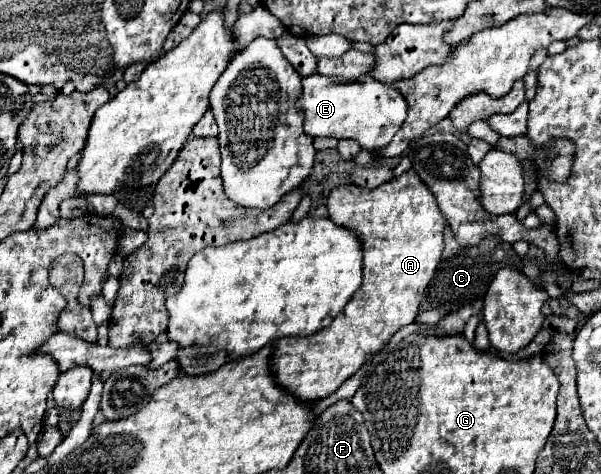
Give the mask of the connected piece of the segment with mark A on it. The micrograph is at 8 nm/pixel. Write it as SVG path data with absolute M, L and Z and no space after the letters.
M412 168L374 190L360 188L354 184L338 186L330 192L326 208L328 218L334 224L350 228L360 238L364 252L362 286L354 292L342 314L334 318L334 324L330 324L330 328L324 328L322 332L318 332L318 336L290 336L290 340L276 340L270 356L270 368L276 384L280 384L280 388L290 392L294 398L310 404L336 392L348 378L352 378L366 364L370 356L380 352L402 326L414 322L424 292L434 278L444 250L442 232L446 218L440 212L434 194L422 184L422 180Z

